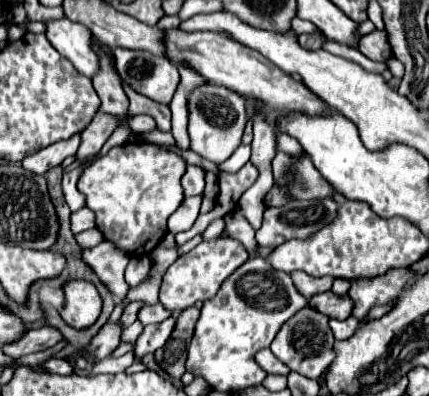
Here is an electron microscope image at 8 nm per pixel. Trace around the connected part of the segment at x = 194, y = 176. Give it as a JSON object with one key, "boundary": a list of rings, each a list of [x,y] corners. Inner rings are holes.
{"boundary":[[[188,164],[186,166],[186,172],[182,176],[182,188],[184,188],[184,197],[190,197],[197,195],[197,190],[201,190],[201,186],[204,186],[204,180],[202,180],[202,169]]]}

